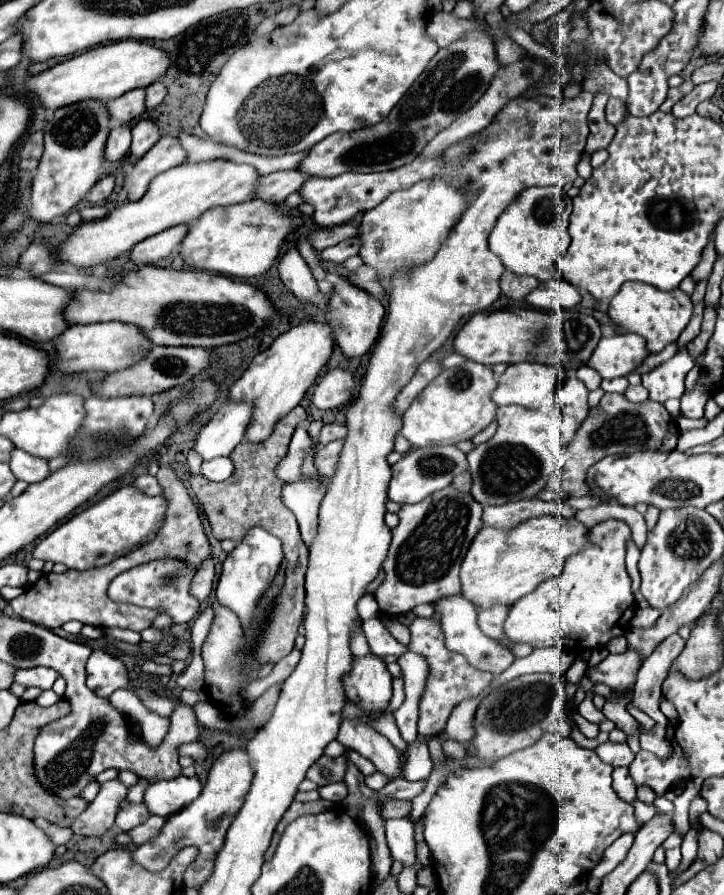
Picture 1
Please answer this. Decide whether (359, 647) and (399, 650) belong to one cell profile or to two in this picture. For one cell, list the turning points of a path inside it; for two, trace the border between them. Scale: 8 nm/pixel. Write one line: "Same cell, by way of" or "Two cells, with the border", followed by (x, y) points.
Two cells, with the border (362, 622), (362, 629), (365, 634), (365, 638), (367, 638), (367, 642), (369, 643), (369, 646), (371, 648), (372, 655)

